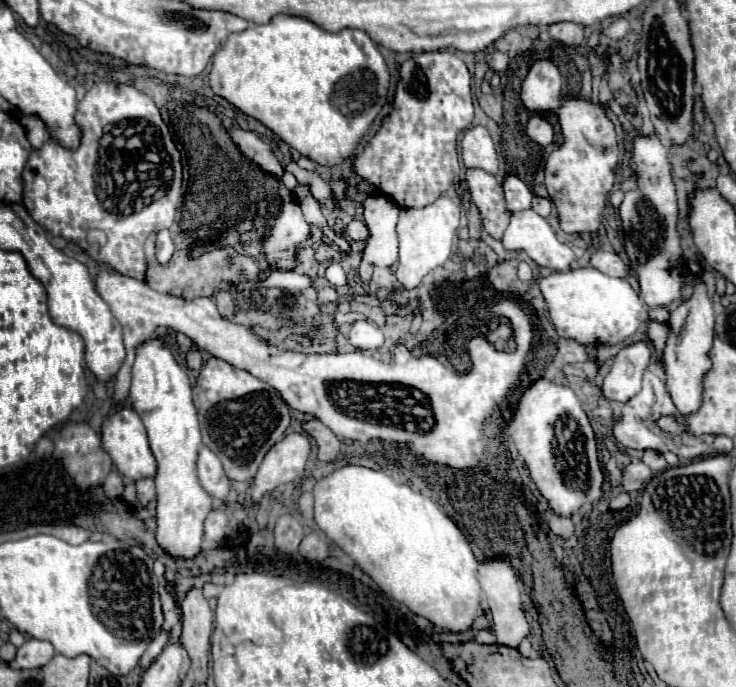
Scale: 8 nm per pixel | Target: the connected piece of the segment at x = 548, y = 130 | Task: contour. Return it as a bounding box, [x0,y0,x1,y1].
[527,113,553,145]

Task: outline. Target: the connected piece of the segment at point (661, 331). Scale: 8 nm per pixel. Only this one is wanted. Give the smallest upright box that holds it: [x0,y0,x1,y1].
[647,321,669,367]

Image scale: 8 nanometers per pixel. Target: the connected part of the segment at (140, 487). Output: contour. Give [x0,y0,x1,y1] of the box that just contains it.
[135,477,155,505]

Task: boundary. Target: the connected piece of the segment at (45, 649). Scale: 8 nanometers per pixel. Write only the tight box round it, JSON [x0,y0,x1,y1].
[9,639,55,669]

